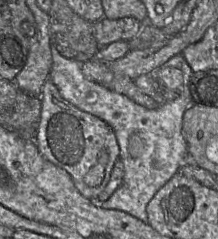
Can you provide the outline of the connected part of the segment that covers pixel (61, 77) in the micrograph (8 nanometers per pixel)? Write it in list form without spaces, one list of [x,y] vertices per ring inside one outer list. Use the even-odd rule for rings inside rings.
[[[52,41],[51,54],[52,66],[49,79],[56,85],[63,99],[105,121],[113,129],[119,145],[119,160],[124,165],[123,182],[108,200],[101,202],[99,207],[124,211],[147,223],[146,206],[149,201],[185,163],[191,162],[182,132],[182,122],[185,111],[194,104],[189,90],[193,70],[184,59],[180,67],[183,84],[177,91],[177,98],[172,101],[164,99],[152,75],[141,75],[134,79],[135,85],[143,93],[160,104],[157,109],[147,109],[121,93],[86,79],[81,71],[82,63],[61,55]]]

